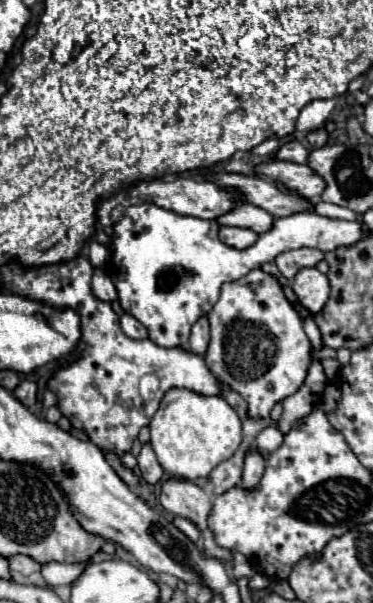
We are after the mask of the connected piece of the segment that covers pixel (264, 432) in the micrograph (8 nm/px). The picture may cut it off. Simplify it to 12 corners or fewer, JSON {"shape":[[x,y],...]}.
{"shape":[[275,423],[259,431],[255,443],[263,455],[283,443]]}

